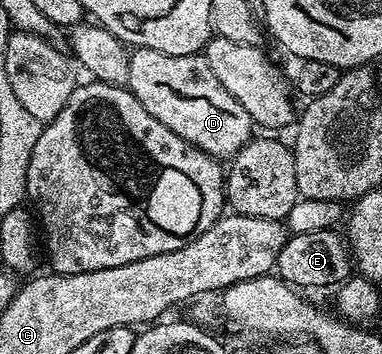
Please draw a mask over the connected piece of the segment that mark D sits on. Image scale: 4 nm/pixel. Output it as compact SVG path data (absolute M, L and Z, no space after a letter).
M134 49L129 55L127 89L175 136L187 140L195 148L218 160L232 159L254 133L251 116L243 112L243 104L219 84L204 53L191 56L167 56L154 50Z

